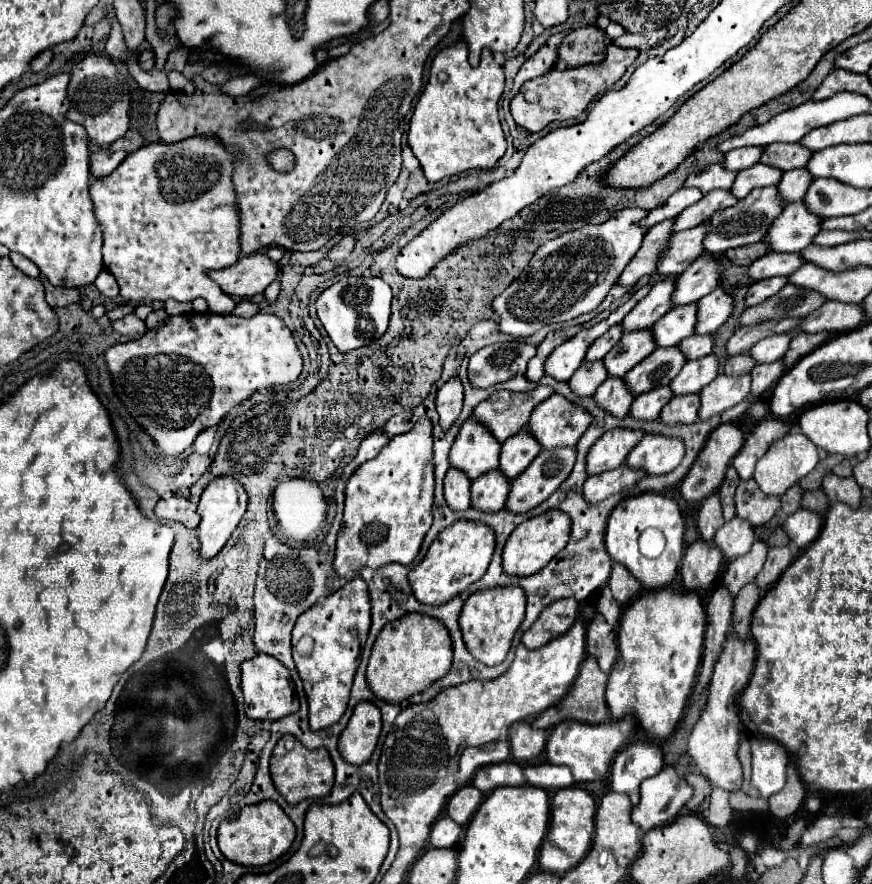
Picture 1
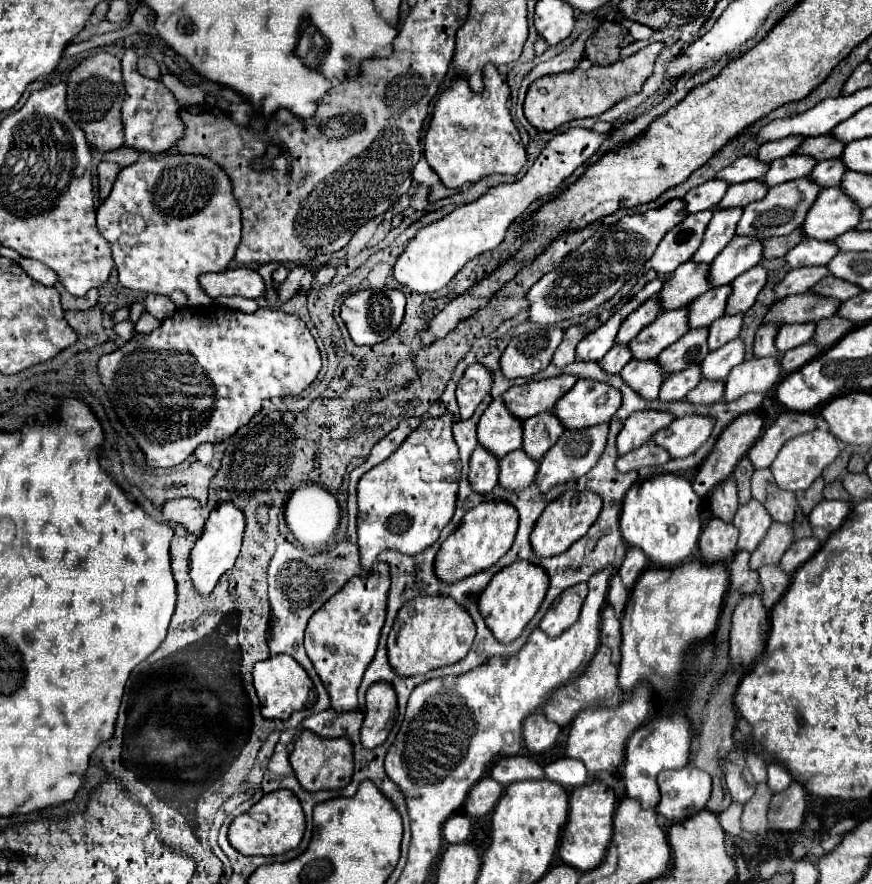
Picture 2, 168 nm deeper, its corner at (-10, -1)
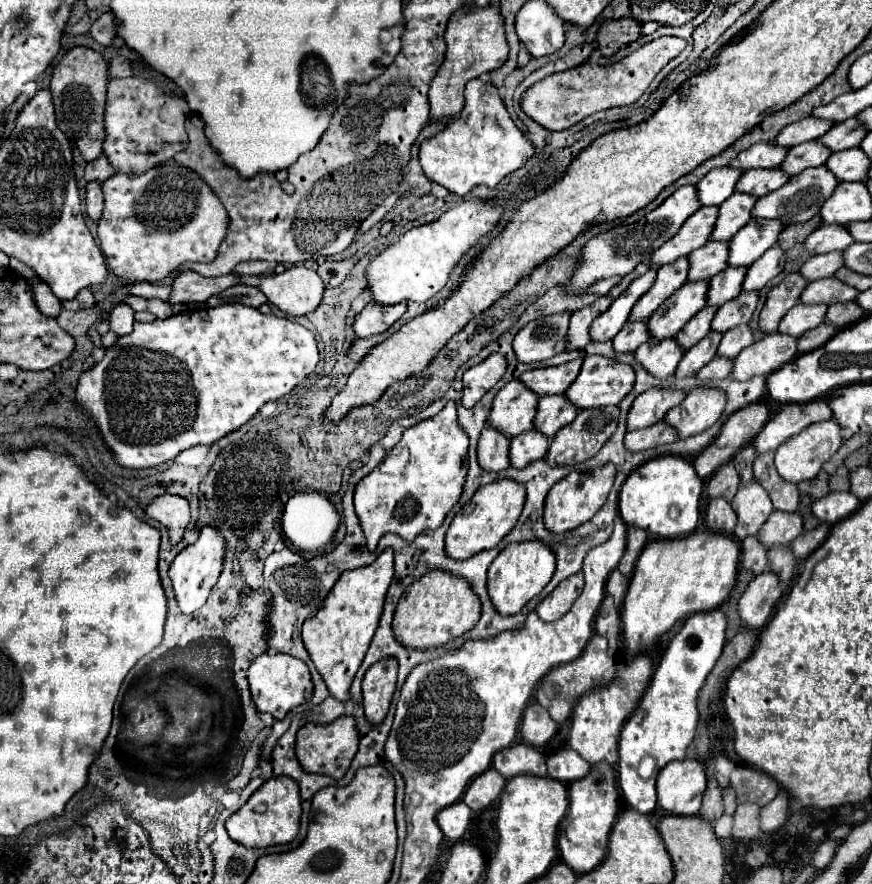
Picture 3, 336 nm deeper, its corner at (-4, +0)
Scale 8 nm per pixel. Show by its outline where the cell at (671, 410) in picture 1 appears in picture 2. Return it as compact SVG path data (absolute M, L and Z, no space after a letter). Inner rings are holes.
M700 381L696 385L696 389L692 389L686 395L686 401L694 403L694 405L714 405L714 403L718 403L722 399L722 395L724 395L724 383Z

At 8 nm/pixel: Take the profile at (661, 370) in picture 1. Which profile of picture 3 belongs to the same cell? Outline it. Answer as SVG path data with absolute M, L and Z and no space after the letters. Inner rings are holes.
M714 306L702 308L702 310L700 310L694 318L690 318L690 322L678 332L676 340L684 346L684 350L692 348L696 342L700 342L700 340L710 332L710 322L712 322L716 310L718 310L718 308L714 308Z

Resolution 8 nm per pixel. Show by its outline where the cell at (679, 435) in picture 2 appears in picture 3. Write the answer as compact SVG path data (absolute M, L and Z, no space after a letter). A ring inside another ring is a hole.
M698 386L690 390L690 394L666 414L666 420L670 426L678 430L680 438L686 438L710 428L724 412L724 406L726 406L724 390Z

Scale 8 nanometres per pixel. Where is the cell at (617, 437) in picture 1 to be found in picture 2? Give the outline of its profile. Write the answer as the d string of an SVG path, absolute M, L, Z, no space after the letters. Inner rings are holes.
M644 411L644 413L634 413L632 417L626 419L622 431L616 437L616 449L618 455L626 455L632 449L638 449L640 445L648 443L650 437L666 429L674 421L672 413L660 413L660 411Z

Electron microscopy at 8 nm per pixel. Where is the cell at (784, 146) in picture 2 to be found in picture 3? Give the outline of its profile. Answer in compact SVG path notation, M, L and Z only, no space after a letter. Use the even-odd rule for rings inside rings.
M806 116L806 118L802 118L802 120L798 120L798 122L786 126L786 128L778 134L776 144L784 146L784 148L792 148L792 146L796 146L796 144L822 138L832 126L834 126L832 120L822 120L822 118Z

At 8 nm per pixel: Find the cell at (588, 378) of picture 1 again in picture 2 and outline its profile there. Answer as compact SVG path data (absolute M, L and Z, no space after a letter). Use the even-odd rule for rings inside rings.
M616 345L610 349L610 353L606 353L602 359L600 359L600 367L610 373L610 375L616 375L620 373L620 369L630 361L630 353L628 353L628 347L624 345Z

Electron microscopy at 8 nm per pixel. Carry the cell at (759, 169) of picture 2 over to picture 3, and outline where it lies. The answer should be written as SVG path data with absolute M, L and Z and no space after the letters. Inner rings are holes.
M758 142L754 146L750 146L748 150L740 152L730 166L734 168L742 168L742 170L750 170L750 168L778 168L782 164L782 160L786 158L788 150L774 144L774 142Z

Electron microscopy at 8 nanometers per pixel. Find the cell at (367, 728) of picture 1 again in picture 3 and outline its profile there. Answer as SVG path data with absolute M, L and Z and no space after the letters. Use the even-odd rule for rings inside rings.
M382 658L372 664L362 680L364 692L364 710L366 718L372 724L380 724L390 708L392 694L396 690L396 676L398 676L398 660L396 658Z

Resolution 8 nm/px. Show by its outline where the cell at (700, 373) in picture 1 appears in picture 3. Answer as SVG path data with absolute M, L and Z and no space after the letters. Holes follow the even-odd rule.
M740 324L740 326L734 326L730 328L720 346L718 346L718 356L728 356L728 358L736 358L738 352L746 346L750 346L754 342L754 332L750 328L750 324Z

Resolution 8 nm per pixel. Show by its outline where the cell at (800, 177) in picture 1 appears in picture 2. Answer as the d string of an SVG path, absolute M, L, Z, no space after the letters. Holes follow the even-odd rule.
M832 159L832 161L816 163L816 167L806 177L820 187L834 187L840 185L840 177L844 175L844 171L846 171L844 165L840 165L838 159Z

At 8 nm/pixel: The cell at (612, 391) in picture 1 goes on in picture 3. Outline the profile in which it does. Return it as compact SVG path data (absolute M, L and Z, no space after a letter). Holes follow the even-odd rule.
M676 338L666 340L648 340L636 350L636 358L652 376L658 376L660 380L666 380L670 374L674 374L678 362L684 356L684 348L678 344Z

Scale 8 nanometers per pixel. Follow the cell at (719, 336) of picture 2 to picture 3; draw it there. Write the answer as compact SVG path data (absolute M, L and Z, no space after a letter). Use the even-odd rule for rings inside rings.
M742 292L740 296L736 296L734 300L722 304L722 308L718 308L714 320L712 320L712 328L718 332L726 332L738 324L746 324L750 322L756 306L758 306L758 292Z

